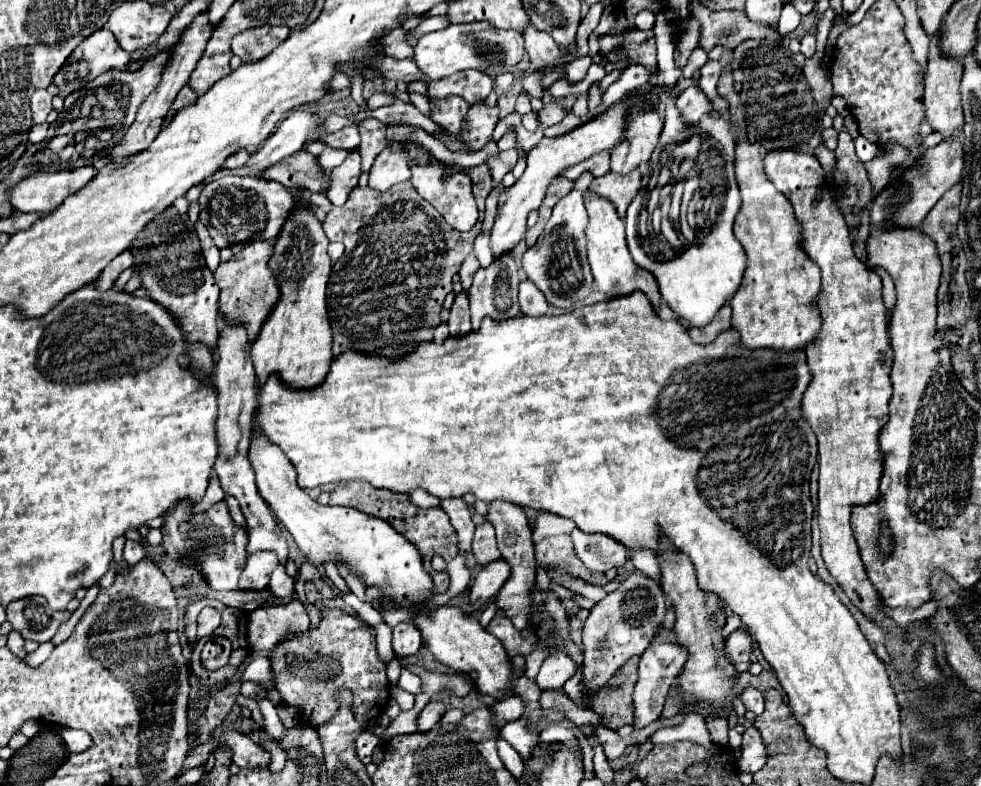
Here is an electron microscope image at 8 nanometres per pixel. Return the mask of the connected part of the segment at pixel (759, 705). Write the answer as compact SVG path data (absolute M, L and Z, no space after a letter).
M746 688L746 690L742 692L742 702L744 702L746 710L754 714L754 718L764 712L764 696L762 696L762 692L756 690L756 688Z

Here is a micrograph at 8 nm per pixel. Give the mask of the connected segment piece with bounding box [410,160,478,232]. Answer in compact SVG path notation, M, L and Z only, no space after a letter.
M430 162L428 166L412 166L412 186L416 188L416 192L426 200L430 202L438 212L440 216L458 232L466 232L470 230L476 220L478 220L478 208L476 208L476 200L472 196L472 182L470 182L470 176L462 174L462 172L452 172L448 178L442 176L444 174L444 168L438 164L438 162Z

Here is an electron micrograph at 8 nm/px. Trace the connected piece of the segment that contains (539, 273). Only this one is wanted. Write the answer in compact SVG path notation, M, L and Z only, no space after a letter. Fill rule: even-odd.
M586 170L574 182L574 188L562 200L558 200L558 206L554 206L552 216L542 232L544 236L538 240L536 246L528 248L522 256L522 270L526 272L526 278L532 280L538 290L544 292L544 296L552 306L558 306L564 310L574 308L592 292L592 274L586 260L586 232L584 232L588 226L584 196L588 192L592 178L594 178L592 172ZM540 242L548 242L548 244L540 246Z

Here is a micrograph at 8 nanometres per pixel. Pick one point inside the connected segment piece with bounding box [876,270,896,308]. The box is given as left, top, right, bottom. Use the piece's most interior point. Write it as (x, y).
(889, 295)

